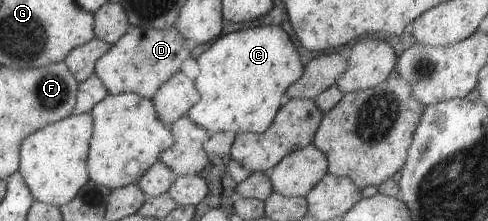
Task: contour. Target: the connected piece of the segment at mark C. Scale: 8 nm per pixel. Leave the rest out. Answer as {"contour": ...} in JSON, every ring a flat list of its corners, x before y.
{"contour":[[276,25,241,29,221,35,200,53,196,59,198,75,194,80,200,98,187,113,187,117,199,127,213,132,257,132,269,127,281,105,281,95,303,73,304,66,299,60,293,42]]}

